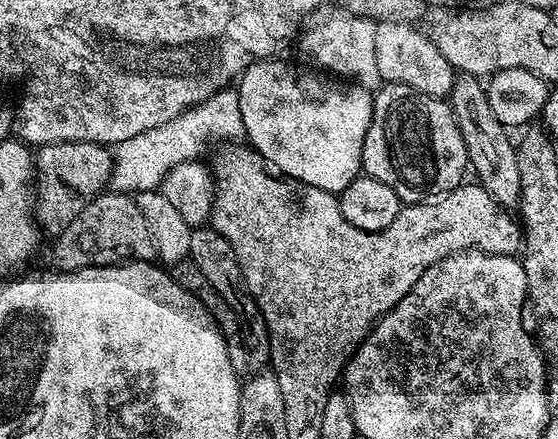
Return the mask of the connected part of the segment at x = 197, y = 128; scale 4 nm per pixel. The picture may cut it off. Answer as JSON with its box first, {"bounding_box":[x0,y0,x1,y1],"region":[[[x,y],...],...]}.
{"bounding_box":[111,86,244,194],"region":[[[229,86],[209,98],[206,102],[196,104],[188,108],[178,118],[158,126],[154,130],[146,130],[142,134],[134,134],[134,138],[126,138],[114,148],[114,167],[112,170],[111,187],[118,192],[135,194],[137,192],[151,192],[159,189],[160,183],[174,170],[174,166],[182,166],[184,162],[200,160],[203,157],[204,147],[208,140],[228,140],[224,142],[236,142],[244,136],[244,123],[242,122],[242,110],[238,106],[238,94],[236,88]]]}

